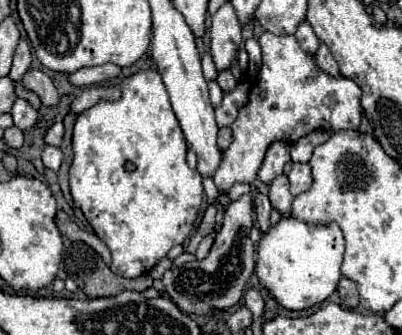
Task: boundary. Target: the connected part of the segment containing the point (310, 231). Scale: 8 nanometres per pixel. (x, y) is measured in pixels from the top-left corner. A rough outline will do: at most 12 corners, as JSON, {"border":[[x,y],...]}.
{"border":[[281,217],[255,273],[285,309],[323,303],[341,279],[335,223]]}

